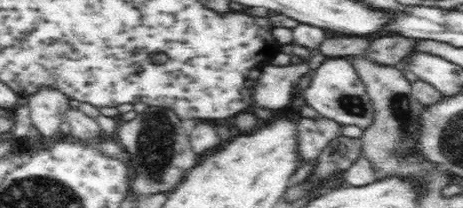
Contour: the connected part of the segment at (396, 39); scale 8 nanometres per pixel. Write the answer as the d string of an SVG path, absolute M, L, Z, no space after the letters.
M401 35L379 37L373 46L367 50L365 57L383 63L387 66L397 65L407 56L412 56L417 52L419 43L415 38L407 38Z

